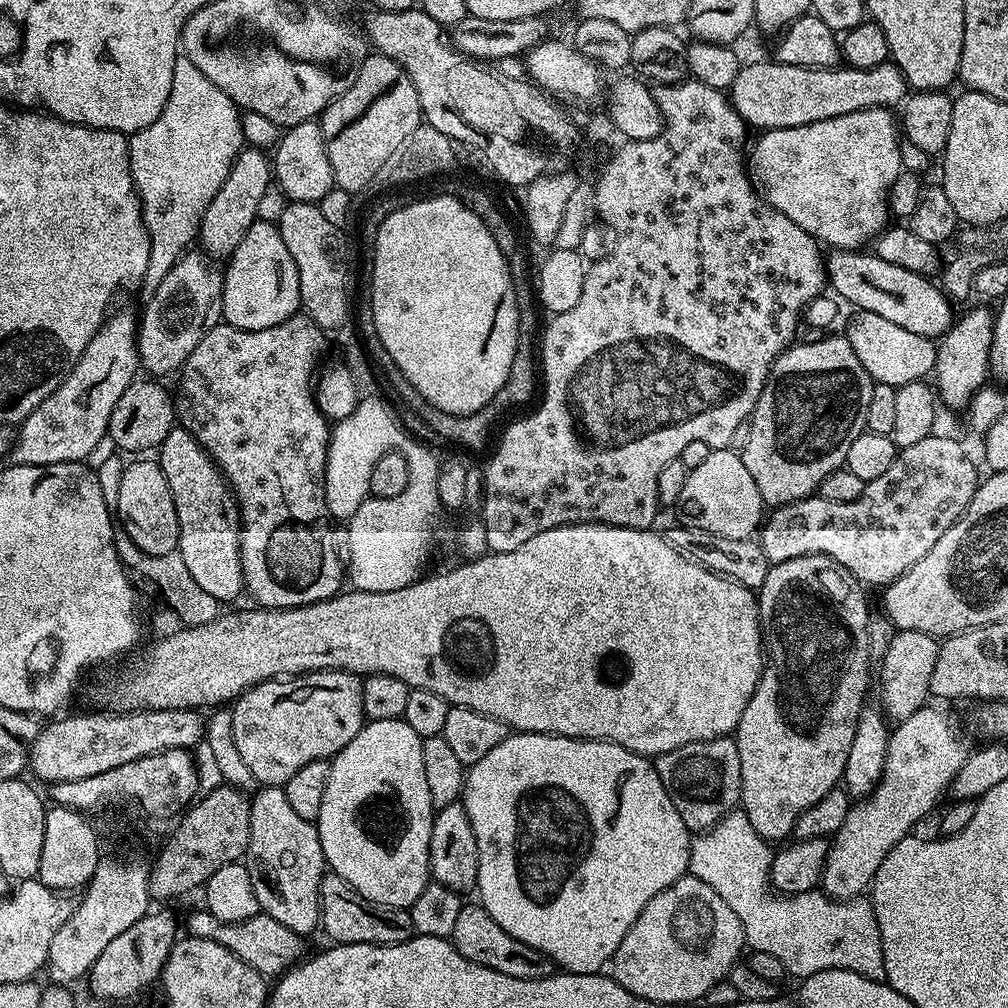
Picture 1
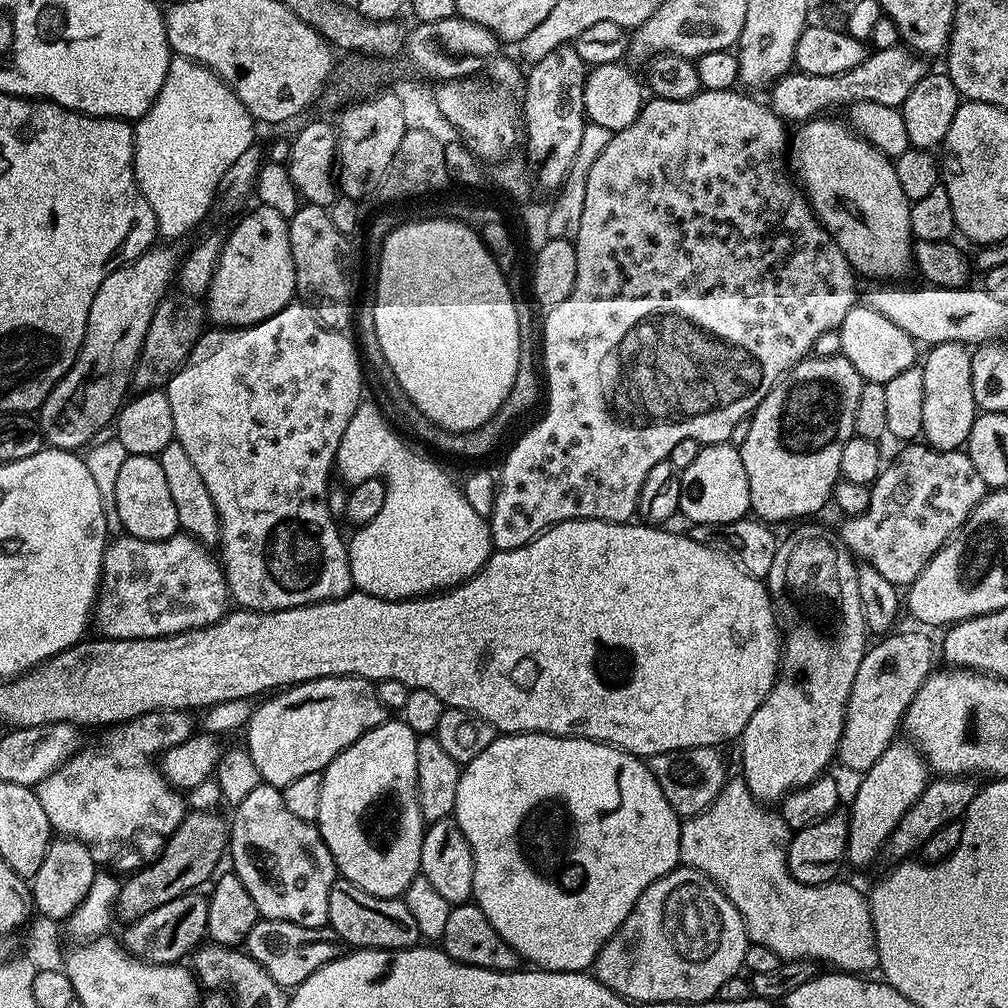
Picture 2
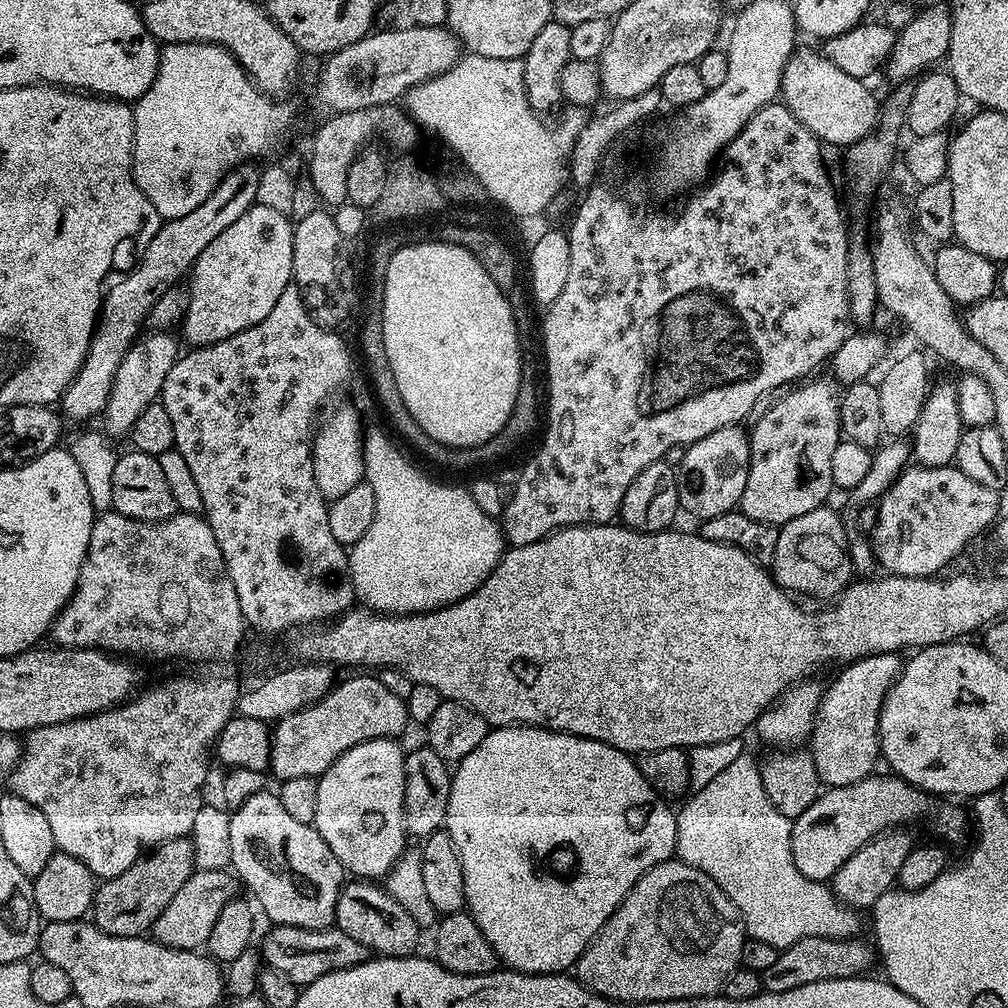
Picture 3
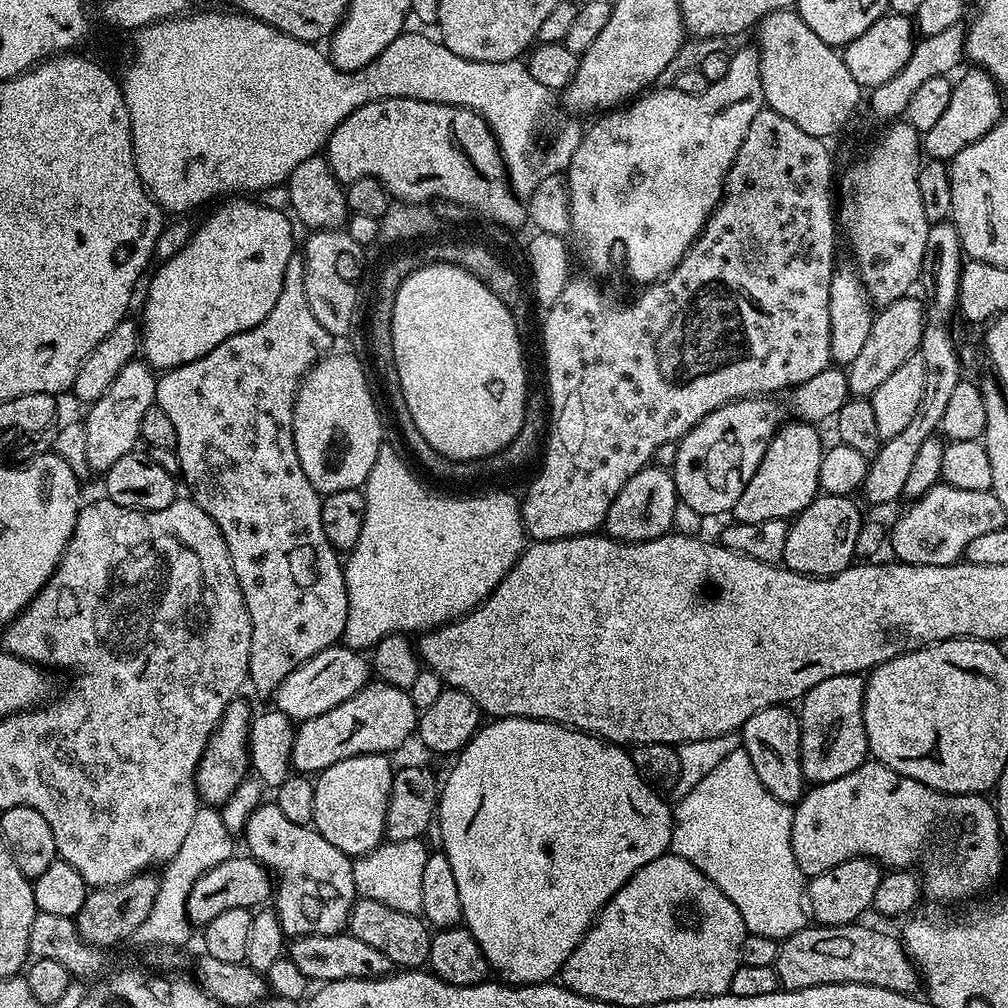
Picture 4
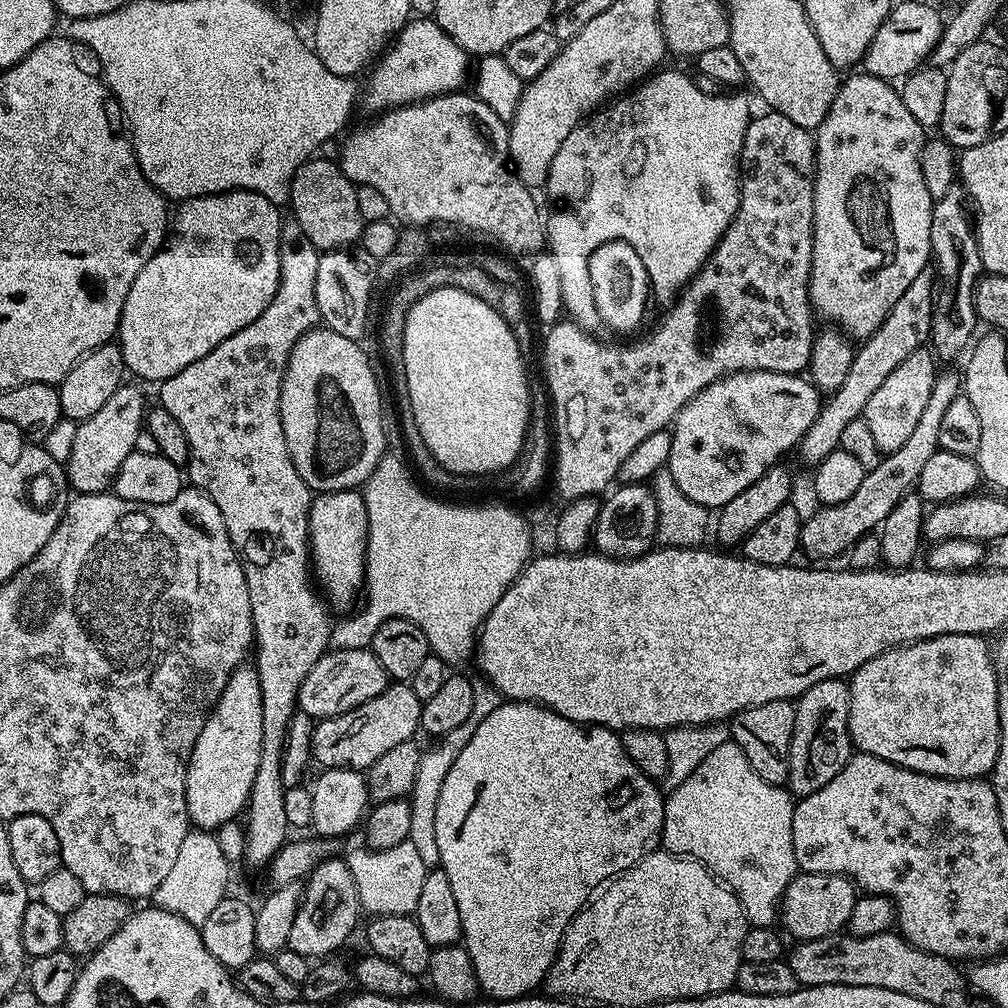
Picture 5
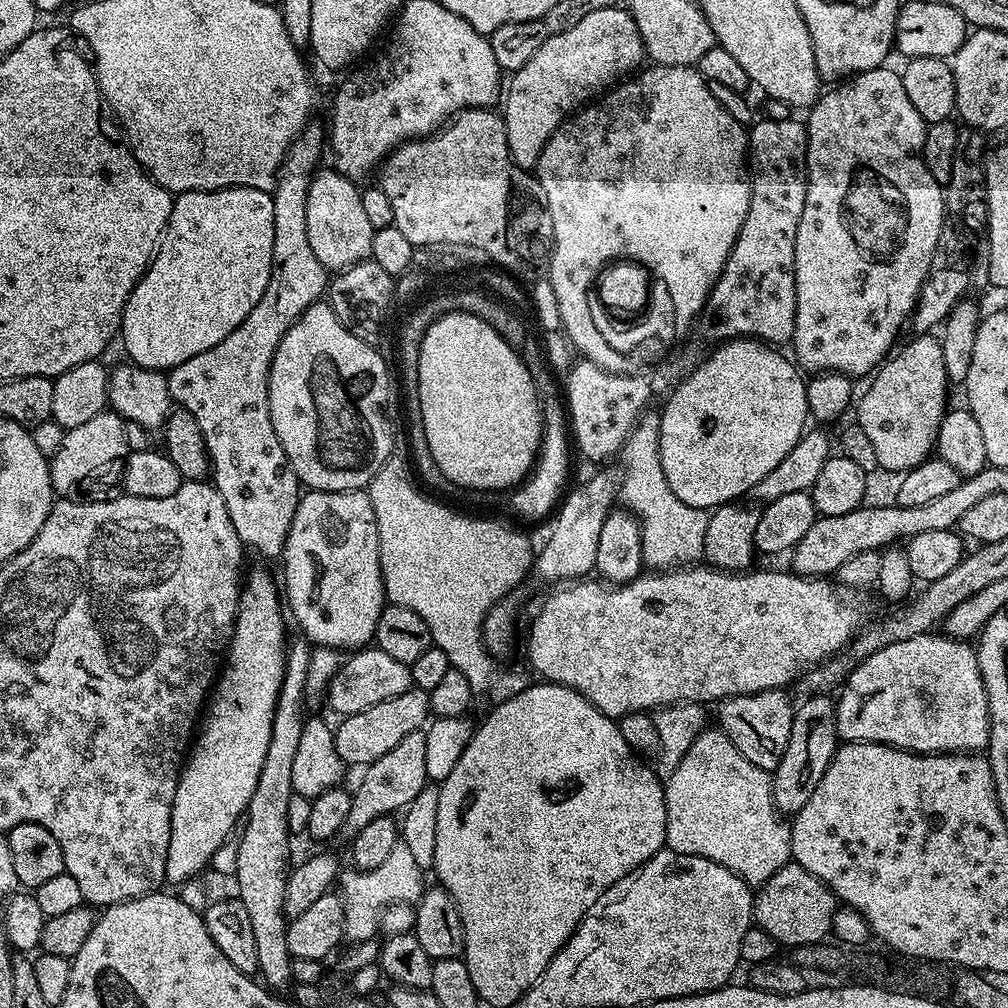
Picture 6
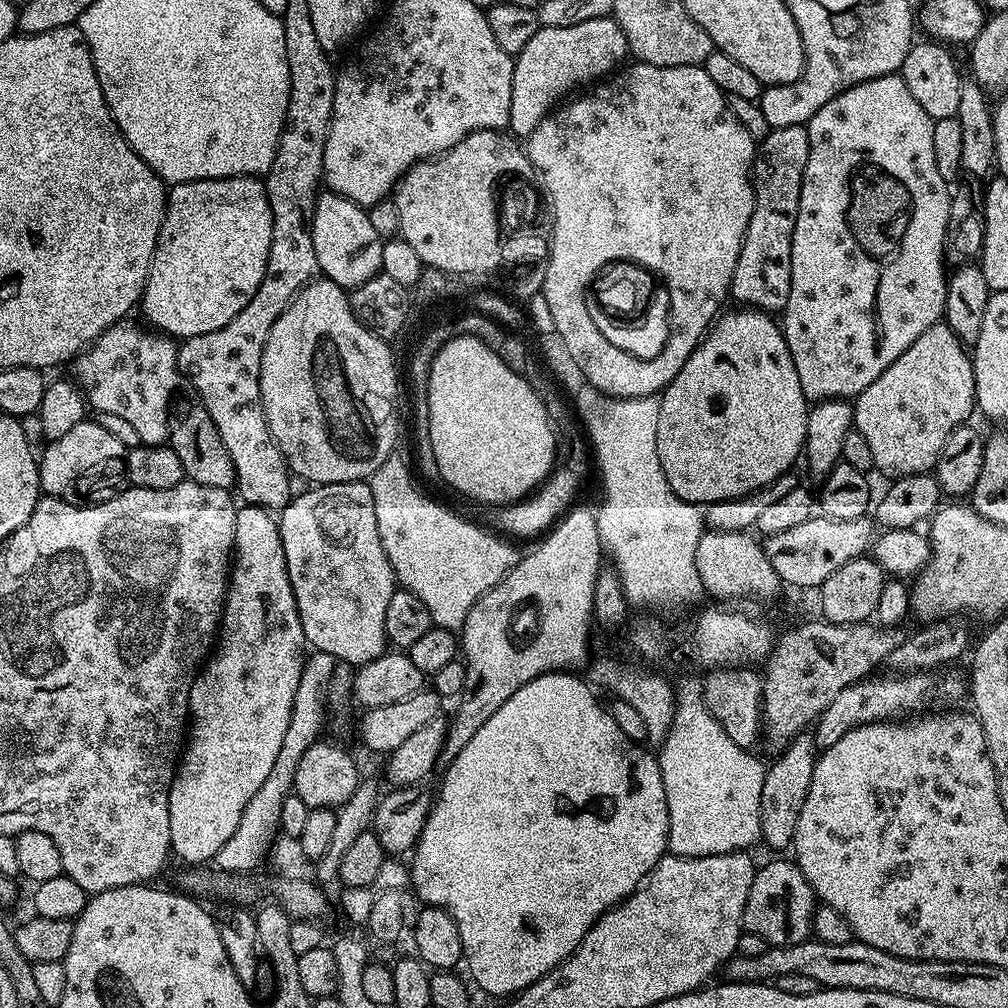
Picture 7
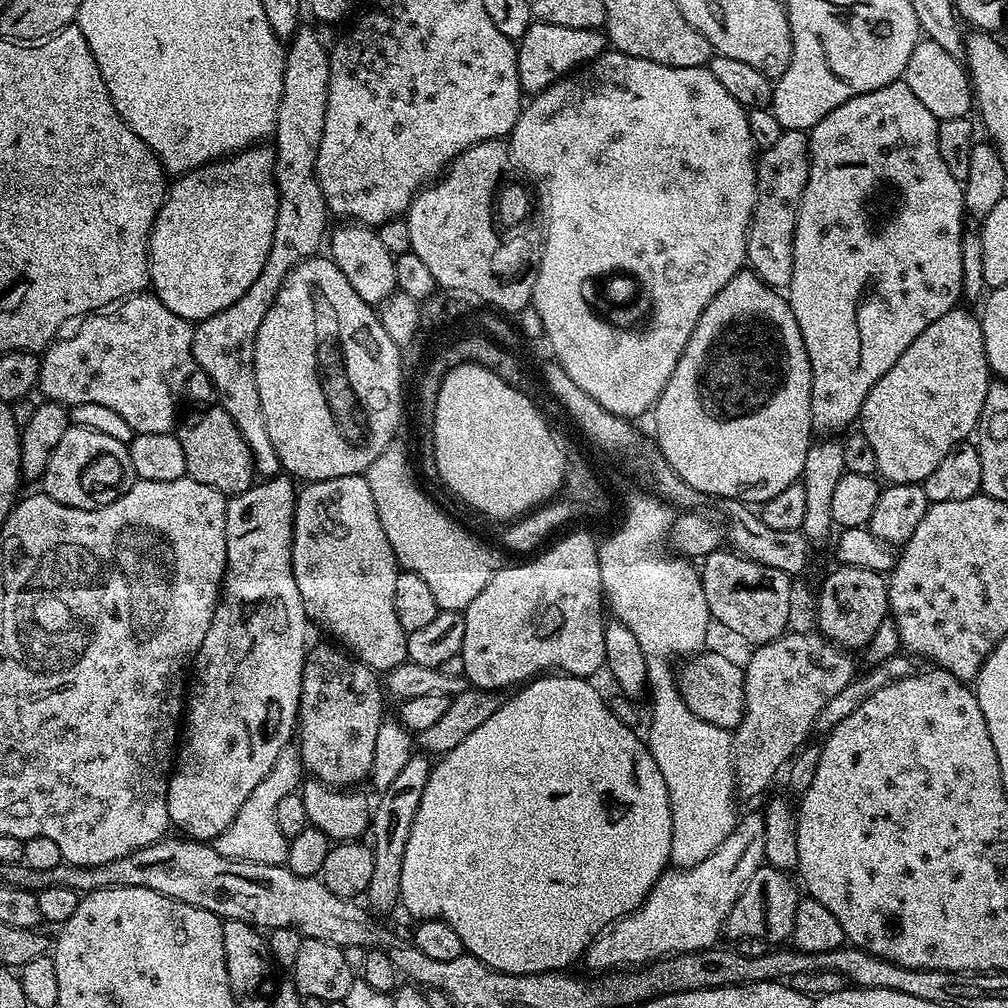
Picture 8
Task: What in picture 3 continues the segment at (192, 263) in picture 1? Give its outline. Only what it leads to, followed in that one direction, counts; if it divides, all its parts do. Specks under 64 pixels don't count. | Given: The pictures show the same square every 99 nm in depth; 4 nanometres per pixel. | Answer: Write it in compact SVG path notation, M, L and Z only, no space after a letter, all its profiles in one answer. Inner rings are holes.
M152 330L146 335L149 336L141 335L133 343L126 358L122 358L122 366L118 366L118 374L114 374L114 386L102 413L102 428L109 437L127 437L131 433L134 422L138 422L138 414L142 414L146 406L159 401L166 374L170 374L170 366L174 366L174 362L181 355L181 341L176 341L171 331Z

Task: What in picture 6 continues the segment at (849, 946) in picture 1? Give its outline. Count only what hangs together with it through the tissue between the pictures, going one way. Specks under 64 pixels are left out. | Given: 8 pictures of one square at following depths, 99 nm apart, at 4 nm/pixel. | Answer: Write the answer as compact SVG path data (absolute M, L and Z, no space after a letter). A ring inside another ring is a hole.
M709 727L693 742L678 768L666 779L664 797L666 844L671 851L718 862L744 877L749 886L764 884L782 865L792 860L792 834L774 806L771 775L754 766L754 762L742 758L738 746L734 746L719 727Z

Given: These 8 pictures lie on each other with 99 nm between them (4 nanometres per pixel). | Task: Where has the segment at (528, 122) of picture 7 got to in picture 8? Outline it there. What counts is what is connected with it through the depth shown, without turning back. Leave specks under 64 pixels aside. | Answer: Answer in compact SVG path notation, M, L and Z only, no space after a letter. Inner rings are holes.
M533 23L516 44L518 78L525 93L535 94L546 90L556 80L573 70L598 59L606 50L606 36L600 30L569 30L567 26L550 26Z

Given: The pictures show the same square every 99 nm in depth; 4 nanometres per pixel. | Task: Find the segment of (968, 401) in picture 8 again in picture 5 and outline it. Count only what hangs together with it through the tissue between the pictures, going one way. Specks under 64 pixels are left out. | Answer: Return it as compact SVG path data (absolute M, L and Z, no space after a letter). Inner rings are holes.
M927 347L914 350L906 362L886 377L886 382L874 390L870 402L866 402L863 419L866 426L874 433L874 442L878 442L881 453L891 454L898 450L914 434L914 426L918 426L918 418L922 418L922 410L926 410L926 402L930 402L930 390L934 390L934 382L938 375L938 360Z

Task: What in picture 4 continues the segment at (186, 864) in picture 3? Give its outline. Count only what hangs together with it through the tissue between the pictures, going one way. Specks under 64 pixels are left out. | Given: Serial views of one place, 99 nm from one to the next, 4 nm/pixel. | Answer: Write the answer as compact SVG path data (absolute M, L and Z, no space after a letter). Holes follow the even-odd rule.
M141 874L110 888L89 891L86 902L82 904L79 914L74 917L79 936L95 948L108 950L120 942L131 939L146 916L158 895L159 879L152 874Z

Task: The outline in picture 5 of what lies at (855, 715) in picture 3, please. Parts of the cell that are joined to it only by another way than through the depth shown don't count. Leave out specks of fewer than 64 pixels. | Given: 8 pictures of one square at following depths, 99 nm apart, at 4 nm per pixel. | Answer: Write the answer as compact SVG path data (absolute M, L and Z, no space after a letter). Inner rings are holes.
M843 679L814 682L810 690L795 701L794 734L790 738L787 789L793 797L803 798L822 790L826 782L838 775L854 749L848 719L850 718L850 690Z

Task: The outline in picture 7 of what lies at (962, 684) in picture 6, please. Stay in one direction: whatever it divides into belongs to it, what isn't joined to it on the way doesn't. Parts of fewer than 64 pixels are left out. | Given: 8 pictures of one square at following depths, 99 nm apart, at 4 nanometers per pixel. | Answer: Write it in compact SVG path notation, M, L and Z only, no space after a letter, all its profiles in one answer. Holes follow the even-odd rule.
M931 671L926 672L910 672L907 674L887 674L888 676L880 676L881 674L873 674L865 679L859 680L857 684L851 684L850 686L846 686L842 690L842 694L838 694L838 698L834 698L834 702L830 702L830 706L826 706L826 710L824 713L820 715L820 719L816 721L814 725L814 735L816 737L816 743L819 745L821 749L829 748L830 746L834 746L834 742L838 742L838 738L842 738L842 734L846 734L850 730L854 730L858 726L862 726L863 724L873 724L874 722L878 722L879 720L895 720L897 722L903 721L905 718L915 717L917 714L927 713L929 710L935 709L932 708L935 704L952 704L956 699L959 698L960 695L965 695L966 688L960 685L960 680L956 676L936 676L940 674L933 674Z

